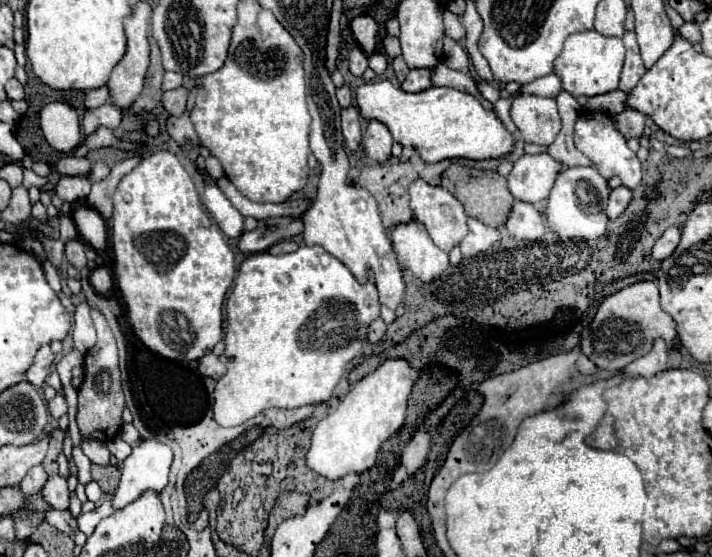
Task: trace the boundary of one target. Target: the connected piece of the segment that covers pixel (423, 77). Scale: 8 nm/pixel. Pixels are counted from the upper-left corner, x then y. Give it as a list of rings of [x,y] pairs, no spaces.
[[[427,68],[411,70],[405,78],[405,82],[401,84],[403,90],[425,90],[429,86],[431,86],[431,80],[429,80],[429,70]]]

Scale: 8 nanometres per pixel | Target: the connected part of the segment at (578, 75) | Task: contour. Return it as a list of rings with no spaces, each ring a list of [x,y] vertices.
[[[587,30],[573,34],[565,40],[563,52],[553,62],[553,74],[561,78],[561,86],[571,96],[597,96],[607,94],[611,90],[617,90],[619,76],[625,60],[625,48],[621,38],[609,38],[599,34],[597,30]]]

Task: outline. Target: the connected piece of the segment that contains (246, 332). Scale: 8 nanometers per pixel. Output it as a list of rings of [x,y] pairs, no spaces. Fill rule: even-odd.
[[[299,246],[299,250],[291,252],[291,254],[281,254],[281,256],[271,256],[269,252],[257,252],[257,254],[249,254],[243,264],[239,266],[239,274],[235,280],[235,288],[231,292],[226,303],[226,326],[223,337],[225,342],[225,352],[221,354],[221,362],[227,366],[227,374],[217,382],[215,386],[215,420],[221,426],[239,426],[243,422],[247,422],[249,418],[261,414],[261,410],[267,408],[301,408],[307,404],[321,404],[327,402],[333,394],[333,388],[337,386],[337,382],[341,380],[345,366],[355,358],[361,356],[363,352],[363,342],[367,338],[367,326],[379,316],[379,302],[377,302],[377,290],[373,286],[373,280],[369,280],[365,286],[361,286],[353,274],[329,252],[325,252],[321,246]]]

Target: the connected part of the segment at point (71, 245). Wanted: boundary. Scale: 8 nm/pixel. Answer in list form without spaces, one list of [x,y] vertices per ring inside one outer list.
[[[67,240],[65,256],[77,270],[85,268],[85,264],[87,264],[87,260],[85,260],[85,244],[81,240]]]

